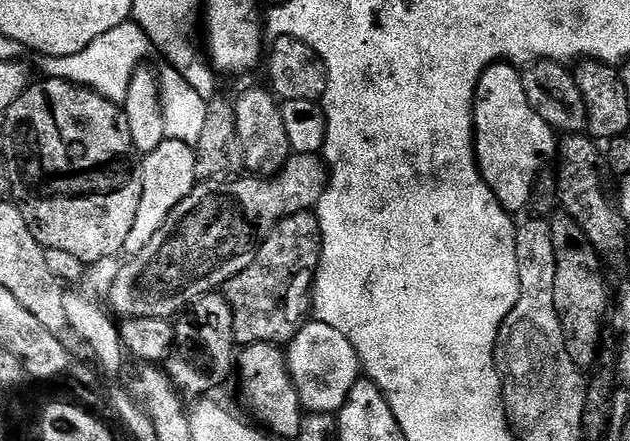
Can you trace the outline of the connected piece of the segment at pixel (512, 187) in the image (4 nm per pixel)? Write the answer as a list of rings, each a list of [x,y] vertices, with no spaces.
[[[510,63],[490,65],[475,89],[475,156],[485,183],[501,207],[518,215],[531,201],[531,188],[547,160],[557,153],[557,134],[529,103],[523,74]]]

